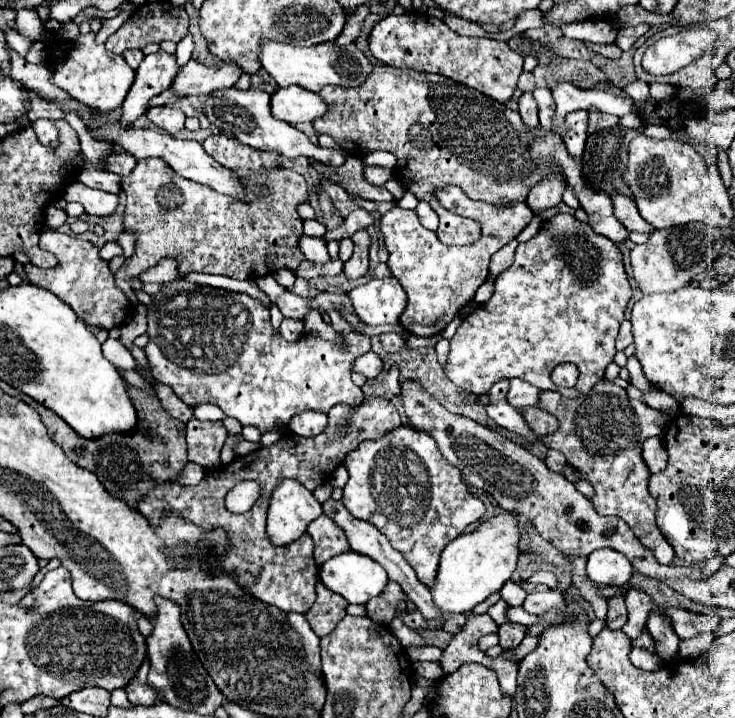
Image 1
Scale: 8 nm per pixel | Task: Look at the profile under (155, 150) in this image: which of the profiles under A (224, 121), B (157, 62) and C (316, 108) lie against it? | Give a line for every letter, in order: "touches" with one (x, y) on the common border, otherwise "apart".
A: apart
B: touches (124, 127)
C: apart

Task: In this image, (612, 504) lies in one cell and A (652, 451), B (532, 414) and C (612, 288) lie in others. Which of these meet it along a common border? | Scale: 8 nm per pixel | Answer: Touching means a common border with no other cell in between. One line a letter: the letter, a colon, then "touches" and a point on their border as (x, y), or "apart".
A: touches (642, 455)
B: touches (550, 414)
C: touches (572, 397)

